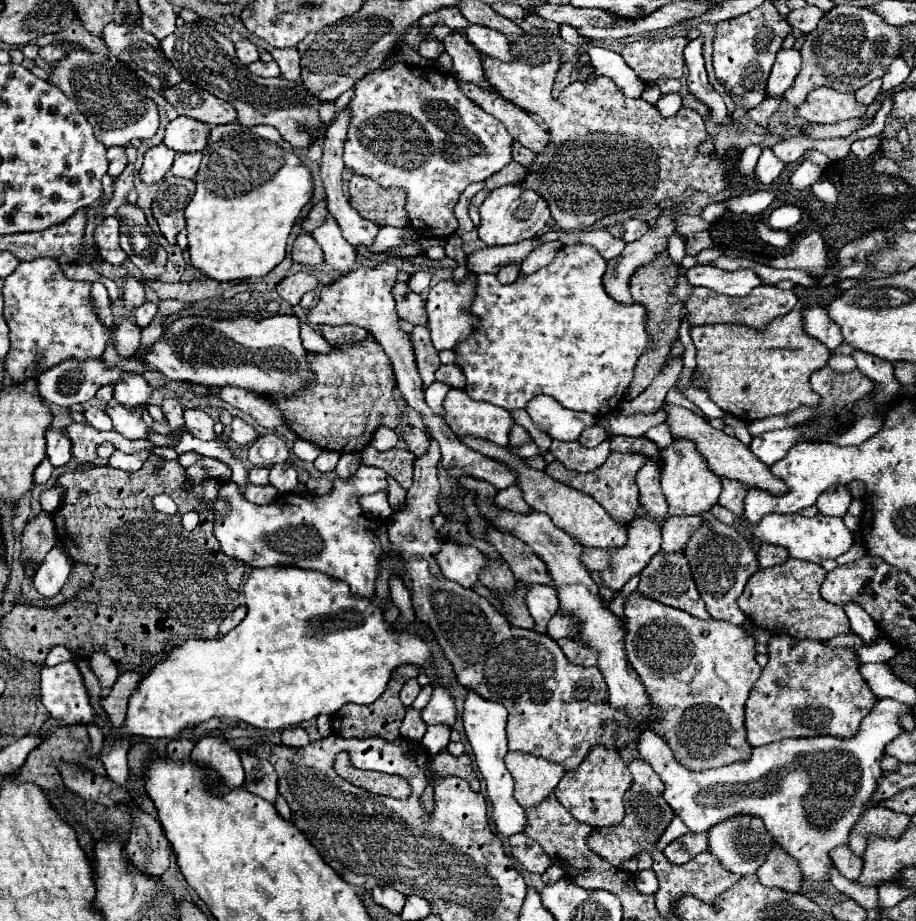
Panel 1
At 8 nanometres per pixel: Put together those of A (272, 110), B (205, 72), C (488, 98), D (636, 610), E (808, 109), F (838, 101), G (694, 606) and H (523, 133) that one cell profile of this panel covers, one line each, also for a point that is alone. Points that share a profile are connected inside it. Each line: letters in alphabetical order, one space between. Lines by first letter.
A B
C H
D
E F
G

